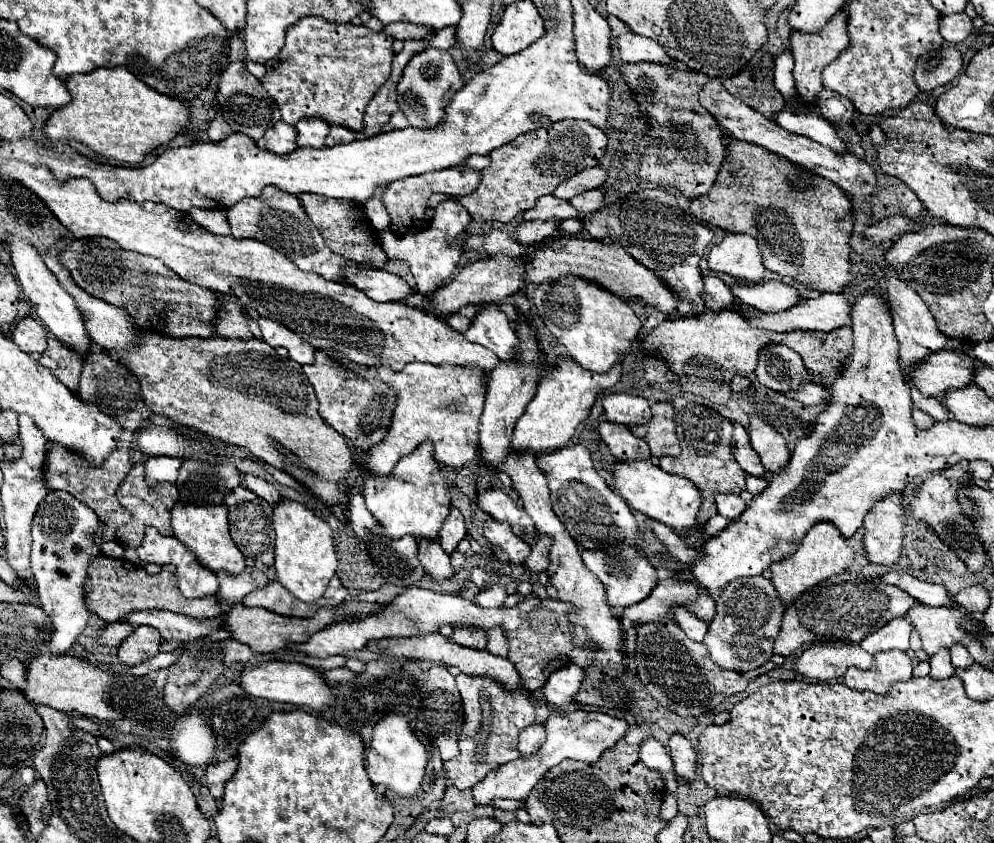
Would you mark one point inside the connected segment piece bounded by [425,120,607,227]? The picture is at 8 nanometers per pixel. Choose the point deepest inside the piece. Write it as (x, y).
(532, 165)

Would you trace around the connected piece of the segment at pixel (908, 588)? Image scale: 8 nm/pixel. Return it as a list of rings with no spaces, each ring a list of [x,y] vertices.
[[[889,572],[889,574],[883,574],[879,580],[883,584],[891,584],[891,586],[897,586],[897,588],[905,590],[907,594],[917,598],[921,604],[927,604],[927,606],[955,606],[951,602],[951,596],[947,594],[947,590],[943,586],[921,582],[911,574]]]

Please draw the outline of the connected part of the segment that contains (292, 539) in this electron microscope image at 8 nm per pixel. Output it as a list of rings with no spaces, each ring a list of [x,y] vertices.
[[[281,500],[273,506],[275,518],[275,572],[277,582],[281,582],[297,600],[301,602],[317,602],[325,590],[329,580],[337,572],[337,552],[333,546],[333,532],[327,522],[307,510],[303,504],[293,500]]]

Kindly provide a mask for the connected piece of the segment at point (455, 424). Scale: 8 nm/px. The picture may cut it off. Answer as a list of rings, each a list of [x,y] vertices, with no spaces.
[[[411,362],[401,372],[395,372],[393,368],[377,366],[377,374],[397,396],[397,406],[393,410],[393,420],[389,424],[389,430],[387,430],[387,436],[383,438],[383,442],[371,446],[369,450],[357,450],[357,454],[365,456],[365,460],[359,458],[353,464],[353,470],[349,472],[349,478],[345,482],[339,482],[339,488],[343,492],[351,490],[357,484],[357,478],[387,476],[401,456],[411,454],[419,444],[423,444],[427,440],[433,442],[433,458],[441,466],[461,468],[465,464],[471,464],[471,462],[479,460],[477,458],[477,428],[479,428],[479,416],[483,412],[483,400],[485,400],[485,382],[483,382],[483,376],[479,374],[479,370],[461,368],[461,366],[435,366],[435,364]]]

